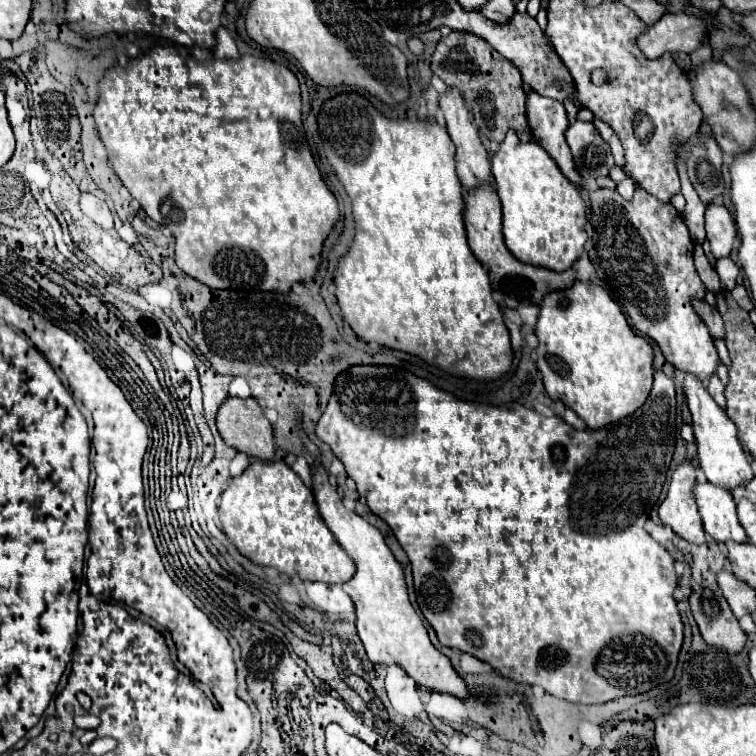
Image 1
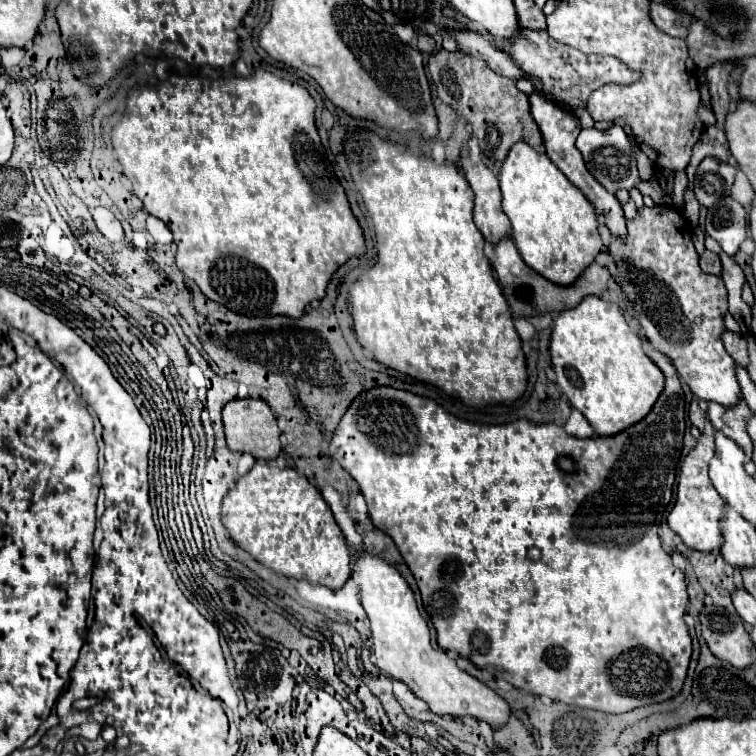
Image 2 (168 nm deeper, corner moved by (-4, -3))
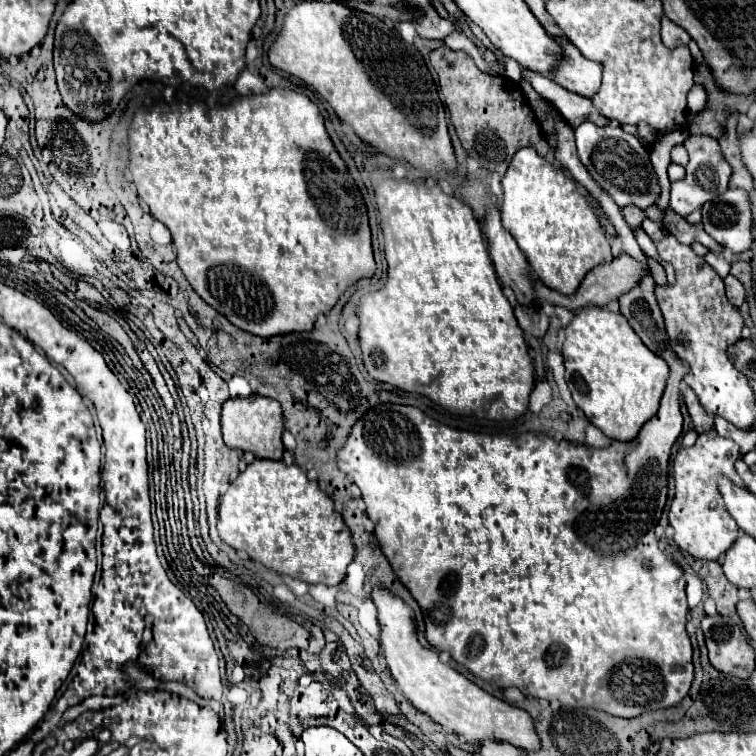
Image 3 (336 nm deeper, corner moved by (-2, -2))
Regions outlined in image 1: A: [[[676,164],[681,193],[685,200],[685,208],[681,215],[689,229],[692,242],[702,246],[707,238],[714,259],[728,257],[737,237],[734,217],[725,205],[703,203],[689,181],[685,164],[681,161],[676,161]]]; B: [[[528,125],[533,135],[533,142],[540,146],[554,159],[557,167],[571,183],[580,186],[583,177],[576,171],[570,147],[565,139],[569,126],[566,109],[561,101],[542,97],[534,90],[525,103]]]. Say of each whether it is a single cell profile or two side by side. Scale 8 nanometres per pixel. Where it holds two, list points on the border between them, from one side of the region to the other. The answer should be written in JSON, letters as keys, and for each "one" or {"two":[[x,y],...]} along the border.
{"A":{"two":[[709,204],[704,212],[704,234],[707,237]]},"B":"one"}

